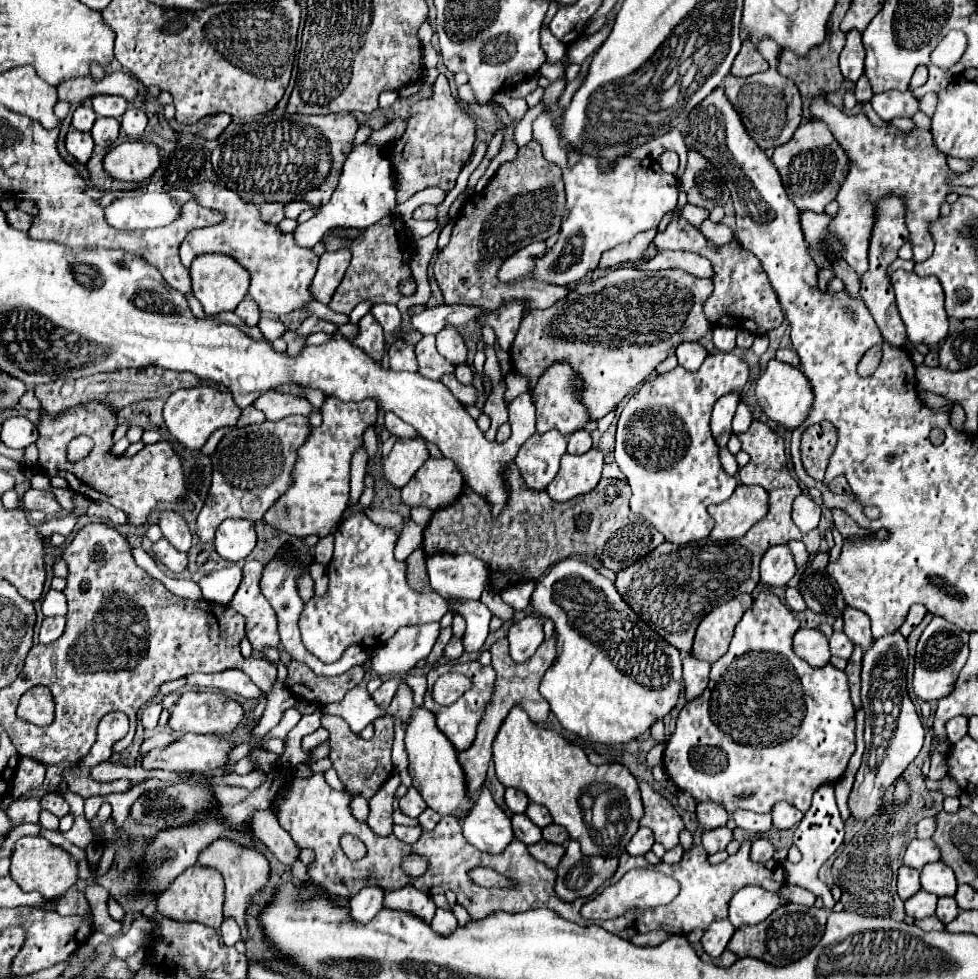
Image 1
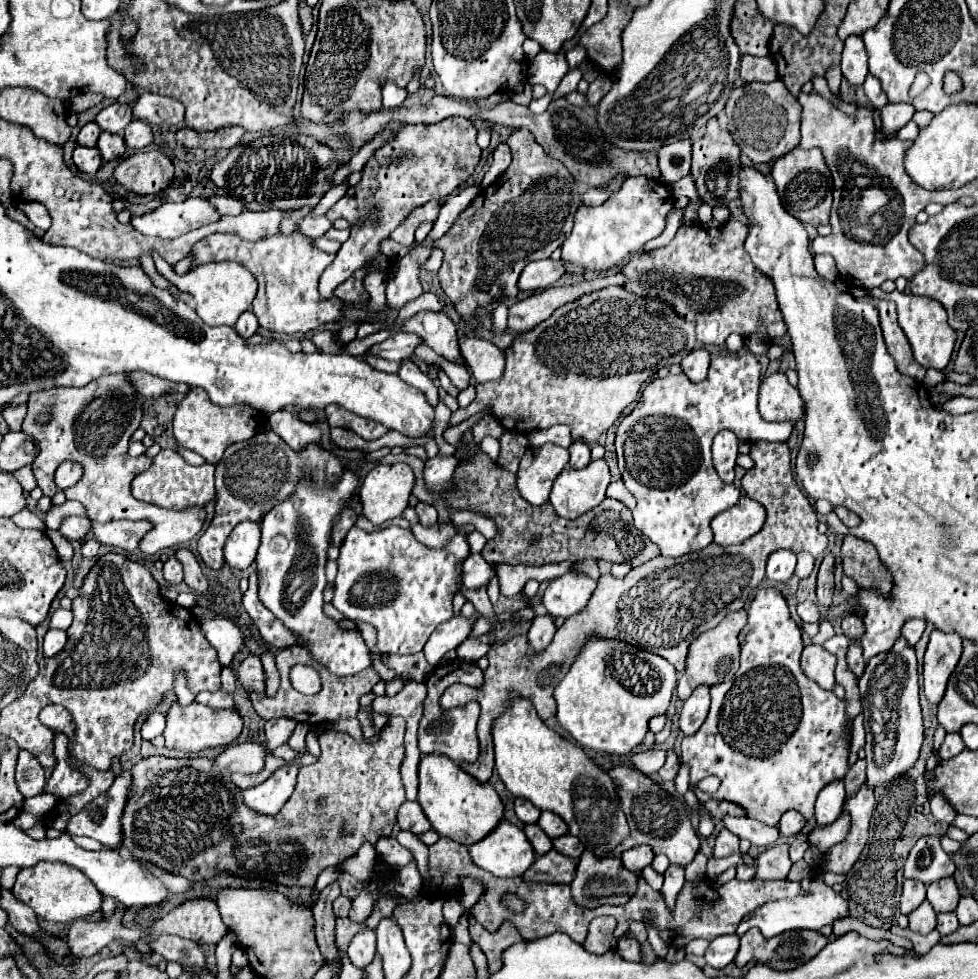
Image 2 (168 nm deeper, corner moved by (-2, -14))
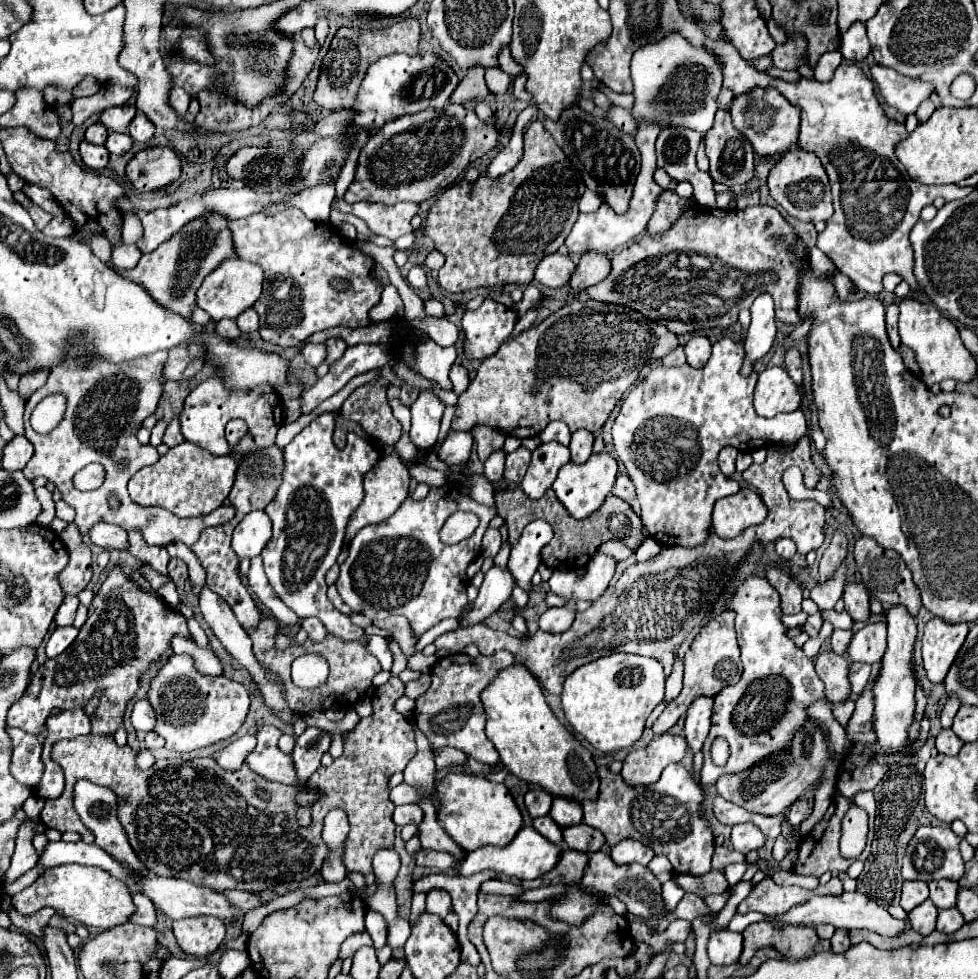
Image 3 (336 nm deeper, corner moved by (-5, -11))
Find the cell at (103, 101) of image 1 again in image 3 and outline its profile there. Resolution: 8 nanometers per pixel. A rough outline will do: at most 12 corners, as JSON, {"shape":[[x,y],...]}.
{"shape":[[134,105],[102,111],[100,123],[116,133],[128,133],[136,115]]}

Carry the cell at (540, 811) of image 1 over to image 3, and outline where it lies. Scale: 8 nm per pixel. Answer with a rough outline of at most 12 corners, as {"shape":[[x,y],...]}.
{"shape":[[562,797],[552,801],[550,817],[560,827],[582,821],[582,807]]}

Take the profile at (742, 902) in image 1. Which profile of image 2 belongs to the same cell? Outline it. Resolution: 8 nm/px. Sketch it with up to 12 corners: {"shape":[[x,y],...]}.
{"shape":[[821,876],[801,880],[807,896],[775,900],[741,920],[765,938],[821,930],[849,916],[849,904]]}

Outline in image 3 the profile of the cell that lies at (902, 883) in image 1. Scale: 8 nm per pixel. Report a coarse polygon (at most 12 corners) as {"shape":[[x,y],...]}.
{"shape":[[904,881],[900,905],[910,913],[928,899],[924,881]]}

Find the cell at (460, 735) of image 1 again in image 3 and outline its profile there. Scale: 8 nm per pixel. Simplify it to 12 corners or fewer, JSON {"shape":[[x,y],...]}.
{"shape":[[508,651],[442,657],[416,699],[432,749],[498,761],[480,693],[510,667]]}

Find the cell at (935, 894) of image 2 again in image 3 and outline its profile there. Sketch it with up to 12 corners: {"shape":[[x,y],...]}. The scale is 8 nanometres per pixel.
{"shape":[[938,879],[930,885],[930,899],[938,909],[956,907],[958,883]]}

